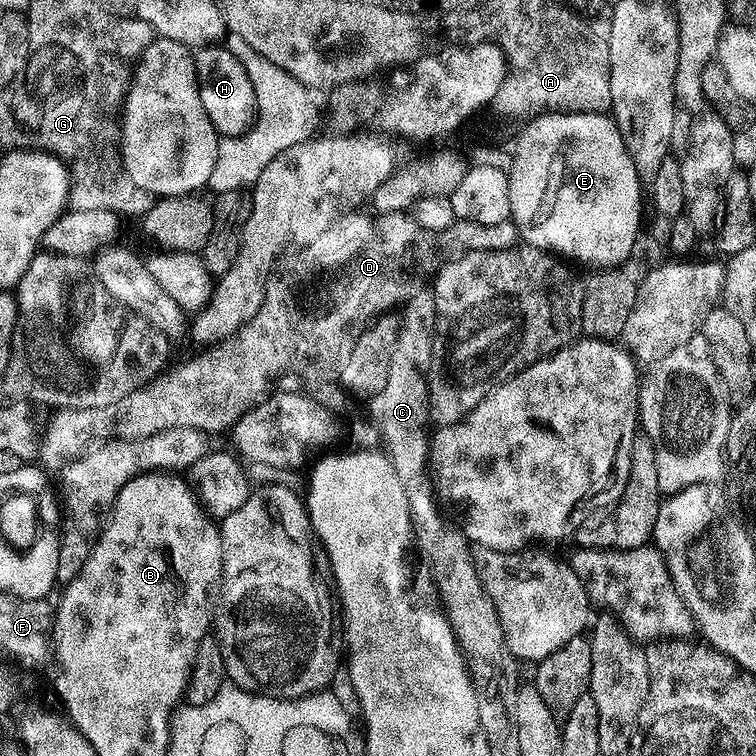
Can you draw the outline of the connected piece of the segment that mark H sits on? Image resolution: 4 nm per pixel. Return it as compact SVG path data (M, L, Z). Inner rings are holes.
M209 45L197 49L194 54L195 72L199 80L199 97L211 124L221 137L246 135L255 124L256 99L245 67L231 49L221 45Z

